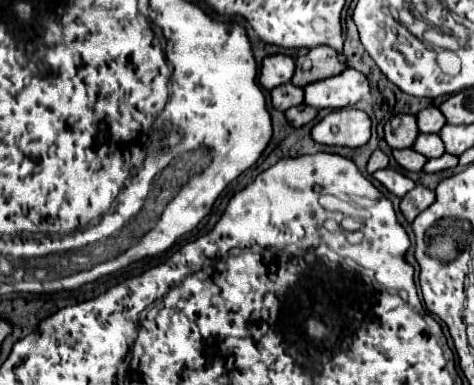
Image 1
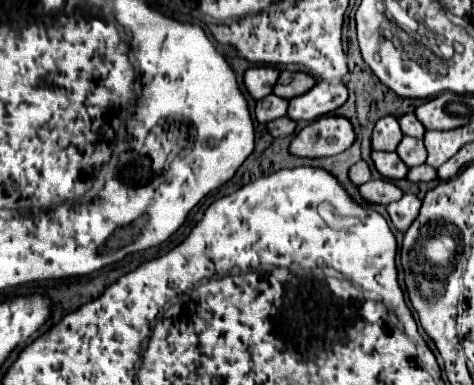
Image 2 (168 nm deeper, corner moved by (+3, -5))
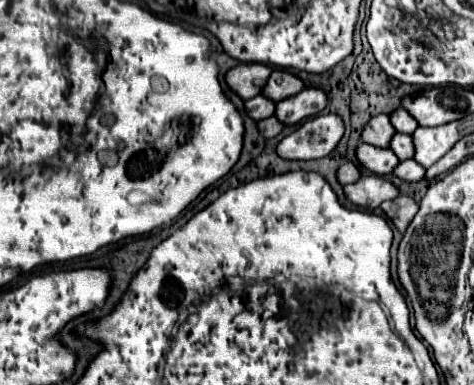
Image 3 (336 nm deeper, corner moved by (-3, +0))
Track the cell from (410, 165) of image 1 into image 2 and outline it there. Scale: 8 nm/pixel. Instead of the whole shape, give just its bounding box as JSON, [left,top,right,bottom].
[371,152,409,180]

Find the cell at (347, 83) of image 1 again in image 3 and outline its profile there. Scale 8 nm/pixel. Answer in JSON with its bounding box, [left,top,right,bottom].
[275,87,329,125]

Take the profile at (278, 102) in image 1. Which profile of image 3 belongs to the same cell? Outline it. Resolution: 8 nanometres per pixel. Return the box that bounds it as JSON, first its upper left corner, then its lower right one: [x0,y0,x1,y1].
[245,95,277,121]

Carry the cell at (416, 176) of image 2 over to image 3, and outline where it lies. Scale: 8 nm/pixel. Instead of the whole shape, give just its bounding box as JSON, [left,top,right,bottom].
[395,159,425,181]

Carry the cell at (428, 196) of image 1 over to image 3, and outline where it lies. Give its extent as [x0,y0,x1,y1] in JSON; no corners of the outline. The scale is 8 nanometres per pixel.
[381,195,419,233]

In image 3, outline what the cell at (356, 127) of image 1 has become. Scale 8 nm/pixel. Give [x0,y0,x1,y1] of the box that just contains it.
[277,115,345,159]

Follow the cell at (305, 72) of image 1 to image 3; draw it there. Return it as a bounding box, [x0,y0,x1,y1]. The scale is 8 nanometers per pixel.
[263,69,305,101]

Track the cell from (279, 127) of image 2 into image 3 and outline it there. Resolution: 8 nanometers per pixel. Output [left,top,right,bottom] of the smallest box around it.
[257,117,283,139]

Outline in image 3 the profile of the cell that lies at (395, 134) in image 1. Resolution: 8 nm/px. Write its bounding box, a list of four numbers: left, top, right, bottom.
[361,115,397,147]

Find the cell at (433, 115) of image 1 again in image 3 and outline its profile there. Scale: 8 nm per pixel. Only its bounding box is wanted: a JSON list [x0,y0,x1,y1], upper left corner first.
[391,107,419,135]

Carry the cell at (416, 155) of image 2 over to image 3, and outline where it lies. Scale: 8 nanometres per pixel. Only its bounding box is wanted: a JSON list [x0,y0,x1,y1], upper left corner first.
[391,133,415,161]

